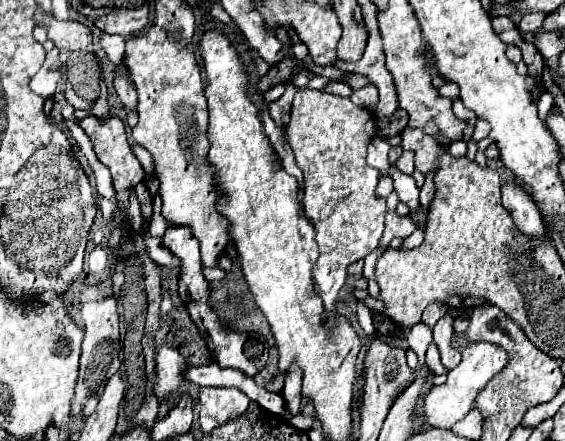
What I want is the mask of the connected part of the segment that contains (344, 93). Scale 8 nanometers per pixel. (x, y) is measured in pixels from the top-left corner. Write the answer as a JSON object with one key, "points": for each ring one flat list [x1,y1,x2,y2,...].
{"points":[[330,80,325,88,322,89,324,92,333,93,342,97,350,97,353,90,345,83,334,82]]}

